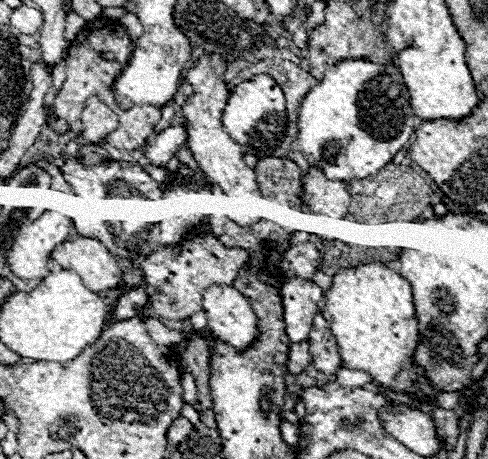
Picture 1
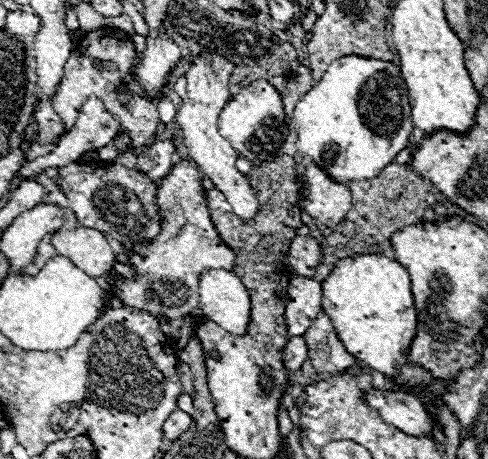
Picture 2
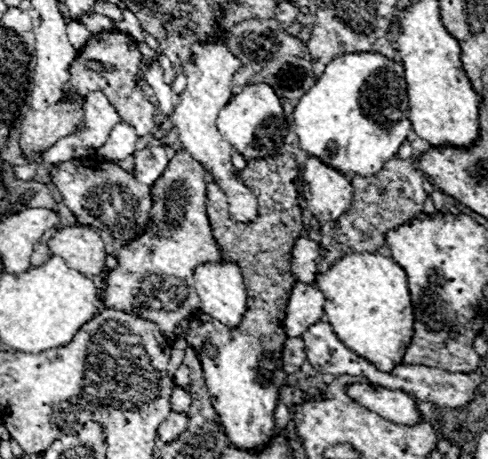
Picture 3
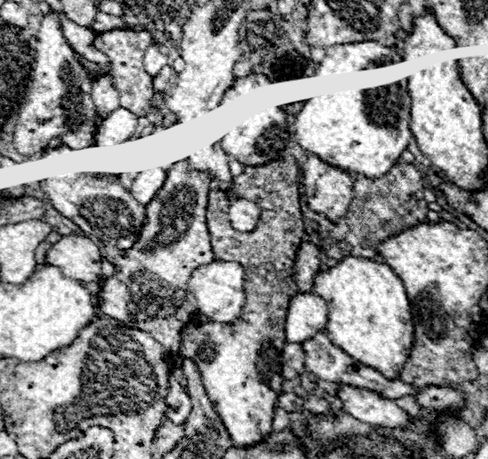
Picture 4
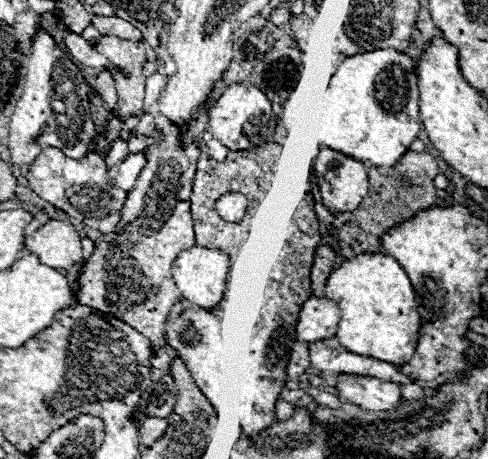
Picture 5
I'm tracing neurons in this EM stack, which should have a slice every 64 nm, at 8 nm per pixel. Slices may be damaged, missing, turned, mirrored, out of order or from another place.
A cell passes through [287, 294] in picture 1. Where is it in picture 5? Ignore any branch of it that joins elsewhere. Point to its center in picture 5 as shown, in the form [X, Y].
[318, 322]

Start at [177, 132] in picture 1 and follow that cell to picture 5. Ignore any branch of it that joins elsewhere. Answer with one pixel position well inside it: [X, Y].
[129, 172]

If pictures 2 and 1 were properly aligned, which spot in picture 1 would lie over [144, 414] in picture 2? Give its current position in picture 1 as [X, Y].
[143, 421]

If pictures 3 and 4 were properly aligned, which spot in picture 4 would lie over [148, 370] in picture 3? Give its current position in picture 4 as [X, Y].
[149, 377]

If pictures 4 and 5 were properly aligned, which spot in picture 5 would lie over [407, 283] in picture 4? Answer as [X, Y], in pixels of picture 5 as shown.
[414, 275]

